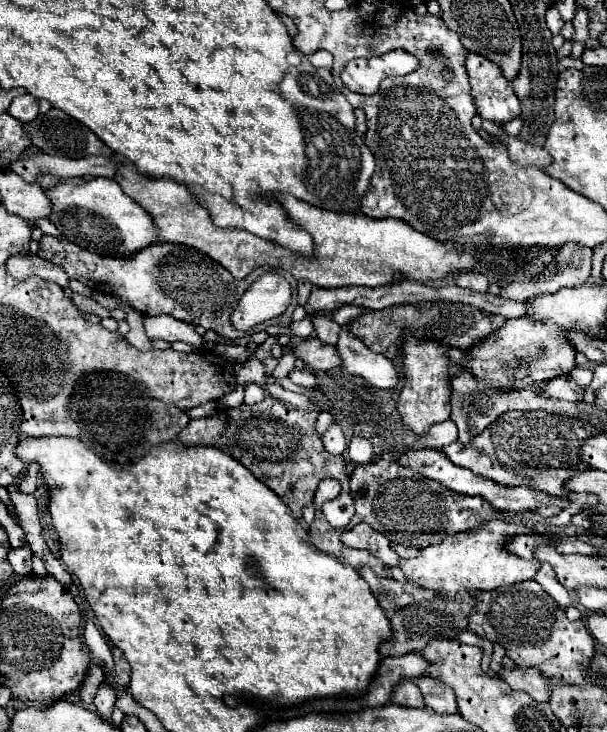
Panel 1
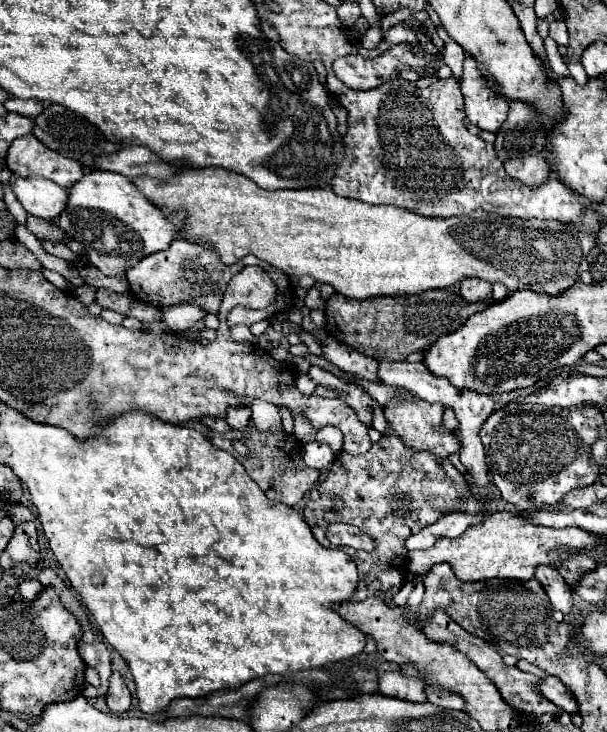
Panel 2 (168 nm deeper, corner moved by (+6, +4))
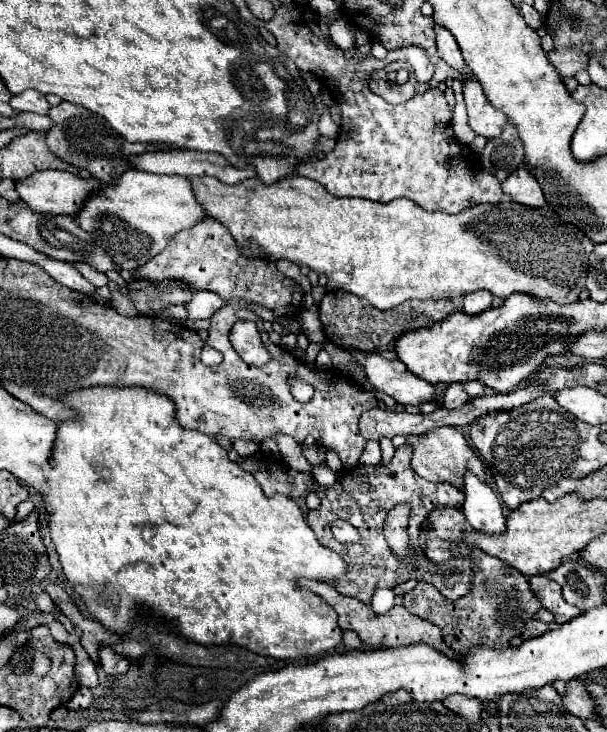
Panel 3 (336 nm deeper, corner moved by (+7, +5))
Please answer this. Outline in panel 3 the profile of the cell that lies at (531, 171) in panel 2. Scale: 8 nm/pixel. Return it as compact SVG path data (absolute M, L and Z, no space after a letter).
M525 162L511 172L505 182L503 182L503 190L507 194L513 196L515 202L525 204L525 206L545 206L545 196L543 190L537 182L537 178L531 174L531 170L525 166Z

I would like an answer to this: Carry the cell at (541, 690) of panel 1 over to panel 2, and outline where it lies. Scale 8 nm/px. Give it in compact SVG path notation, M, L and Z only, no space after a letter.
M546 677L542 683L540 683L540 689L542 689L542 695L552 701L554 705L562 707L566 713L574 715L578 713L578 703L574 699L574 695L570 693L570 689L558 679L558 677Z

